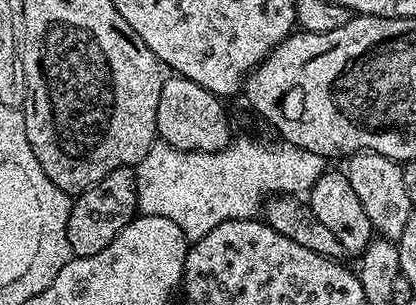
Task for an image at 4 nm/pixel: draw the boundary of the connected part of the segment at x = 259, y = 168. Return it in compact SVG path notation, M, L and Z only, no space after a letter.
M240 137L236 141L235 138L229 140L225 149L213 153L191 153L163 143L152 145L140 164L135 166L137 210L146 217L158 215L178 223L184 238L191 243L214 231L218 223L255 218L269 197L307 194L313 183L326 171L326 159L322 155L314 155L314 151L294 147L289 141L275 140L259 141L256 137Z

